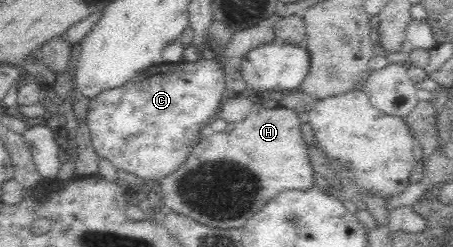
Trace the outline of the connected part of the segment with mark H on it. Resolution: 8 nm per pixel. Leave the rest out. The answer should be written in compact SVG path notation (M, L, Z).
M252 103L250 113L243 121L229 123L220 132L208 131L201 135L200 140L191 148L191 157L187 157L187 163L160 181L163 193L162 208L190 217L212 228L231 229L231 227L243 227L257 211L265 207L269 199L273 199L281 191L287 189L307 191L315 188L313 187L315 171L309 160L308 145L301 137L301 123L298 113L285 106L265 108L259 103Z

